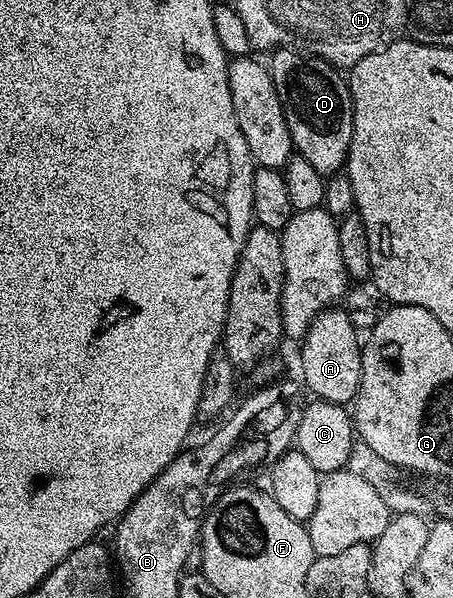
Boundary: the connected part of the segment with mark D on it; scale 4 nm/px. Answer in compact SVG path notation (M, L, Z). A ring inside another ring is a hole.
M293 46L282 47L269 56L270 76L276 85L276 93L282 98L284 117L288 121L288 131L294 142L294 150L304 157L317 171L327 177L341 172L346 166L346 154L352 141L352 93L347 76L334 64L318 55L305 54Z

